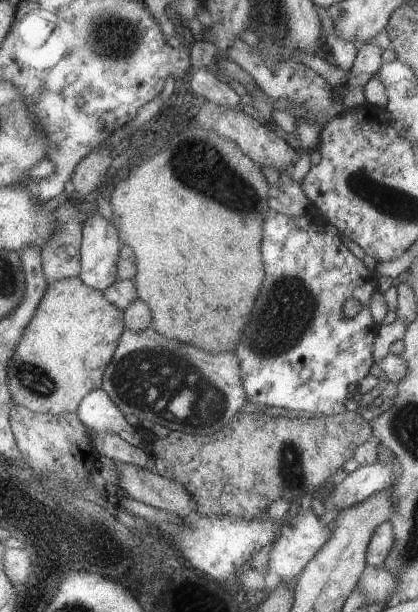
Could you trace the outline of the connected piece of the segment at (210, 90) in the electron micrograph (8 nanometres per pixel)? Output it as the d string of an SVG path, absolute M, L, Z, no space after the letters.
M190 68L190 72L192 76L187 77L186 80L191 84L191 91L195 92L198 98L236 111L241 111L245 106L239 94L233 91L227 83L221 82L216 74L204 68Z

